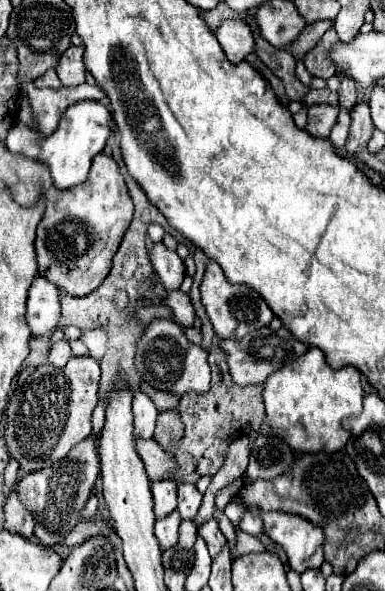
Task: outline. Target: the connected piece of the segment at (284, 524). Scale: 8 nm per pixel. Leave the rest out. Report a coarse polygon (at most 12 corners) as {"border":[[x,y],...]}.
{"border":[[292,513],[262,517],[264,535],[286,551],[292,571],[322,565],[324,533]]}

